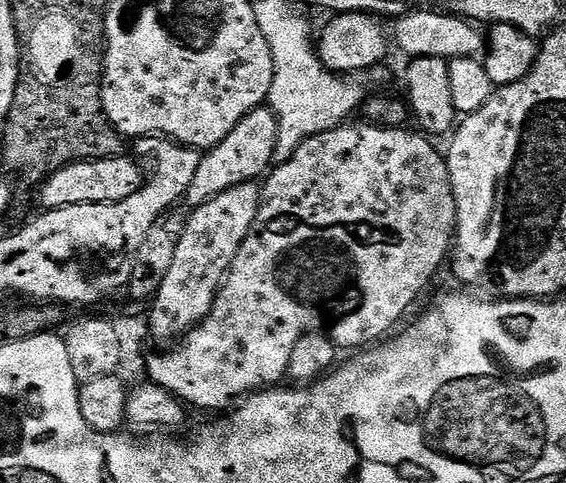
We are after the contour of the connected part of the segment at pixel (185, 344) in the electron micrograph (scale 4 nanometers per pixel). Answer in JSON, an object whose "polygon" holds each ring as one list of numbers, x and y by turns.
{"polygon":[[346,122,340,128,332,128,323,134,315,134,311,138,307,138,299,146,299,150,295,150,295,154,291,154,291,158,287,162,276,165,268,173,261,190,262,201,259,214,255,218,243,246,239,246,239,254,233,259,233,265,229,268,221,287,217,289,217,297,213,299,209,315,196,328,191,328,185,333,183,342,170,347,173,348,170,352,165,352,162,356,150,355,148,357,148,379,176,396,190,409,192,407,210,408,213,412,219,411,220,408,229,410,242,398,252,393,280,385,286,379,289,371,291,350,295,350,295,342,299,342,299,338,308,336,310,332,327,330,329,339,341,350,345,350,345,348,361,350,380,341,386,335,384,332,416,302,417,295,424,290,425,283,440,270,441,263,444,260,446,263,451,252,451,245,455,240,457,227,455,194,449,181,449,166,446,157,442,153,440,156,436,146,433,145,436,143,432,139,426,138,420,131,408,132,408,127,405,126,386,128,372,122,353,123]]}

